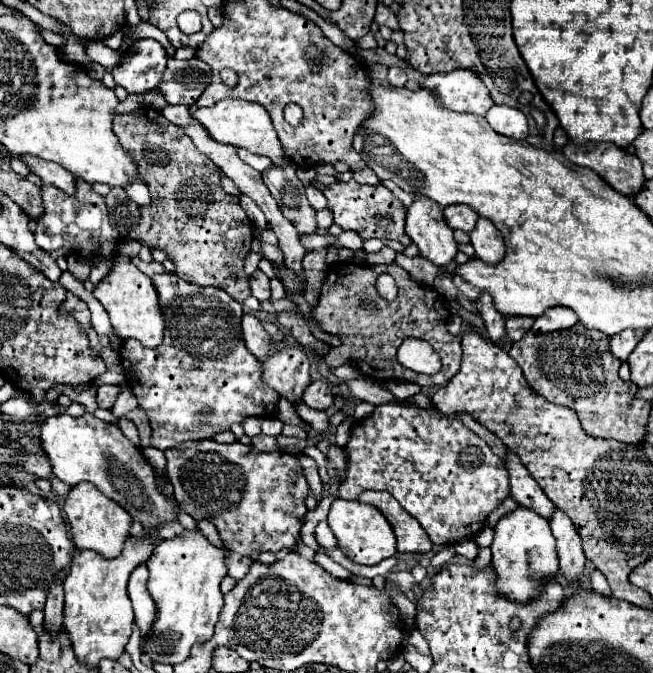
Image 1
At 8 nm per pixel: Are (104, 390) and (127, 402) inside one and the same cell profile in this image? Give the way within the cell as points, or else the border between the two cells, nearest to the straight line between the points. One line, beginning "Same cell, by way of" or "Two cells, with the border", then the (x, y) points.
Two cells, with the border (111, 410), (116, 403), (118, 395), (120, 394), (121, 387)

